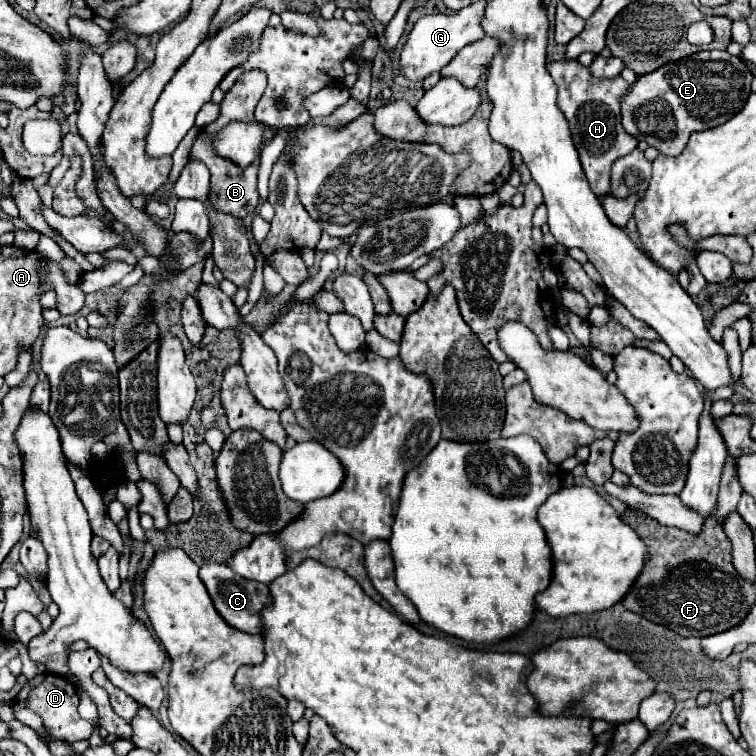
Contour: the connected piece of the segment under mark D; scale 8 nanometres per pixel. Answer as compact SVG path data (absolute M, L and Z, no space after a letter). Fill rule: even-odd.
M44 673L33 677L19 691L19 695L11 703L11 709L19 711L19 709L27 707L27 709L35 711L43 719L43 727L53 735L53 739L73 743L73 741L79 741L79 739L89 739L93 729L95 729L95 723L79 717L77 705L79 705L79 693L77 693L77 687L71 683L68 677Z

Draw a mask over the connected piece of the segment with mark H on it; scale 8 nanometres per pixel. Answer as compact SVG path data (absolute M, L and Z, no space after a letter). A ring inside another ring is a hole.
M575 59L553 61L553 63L549 63L547 69L549 69L553 81L557 83L557 89L559 89L557 105L569 123L571 137L579 151L579 161L583 165L587 181L597 197L601 193L609 193L609 173L611 173L613 161L631 153L639 143L621 125L619 97L625 93L625 89L629 85L621 77L613 77L613 79L593 77L589 73L589 69L583 67Z

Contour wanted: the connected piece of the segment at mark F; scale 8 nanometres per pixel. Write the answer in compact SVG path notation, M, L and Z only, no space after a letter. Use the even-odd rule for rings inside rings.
M627 509L621 519L637 531L649 551L643 571L621 601L625 609L665 625L681 637L707 637L725 631L749 613L755 603L753 585L733 569L731 541L713 517L705 523L701 533L663 527L635 509Z

